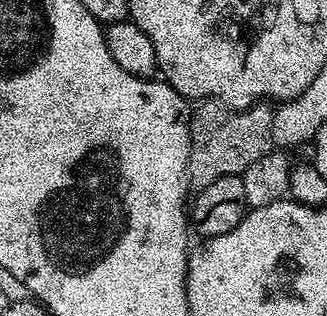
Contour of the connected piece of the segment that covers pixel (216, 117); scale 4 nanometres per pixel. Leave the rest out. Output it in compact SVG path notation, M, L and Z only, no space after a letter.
M201 101L192 108L189 120L189 182L200 189L219 181L219 177L244 175L245 170L274 146L271 121L274 108L268 102L258 101L245 111L234 111L216 101Z

